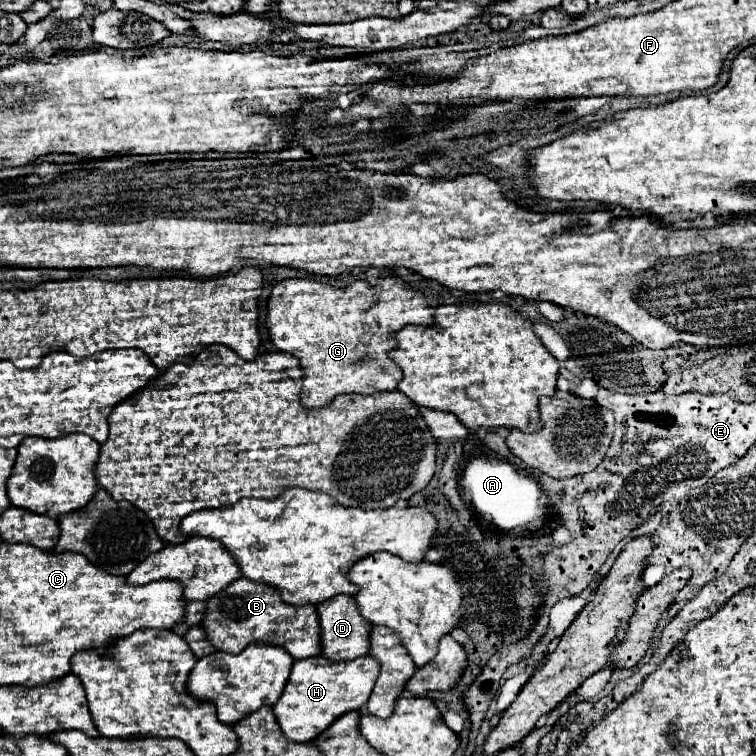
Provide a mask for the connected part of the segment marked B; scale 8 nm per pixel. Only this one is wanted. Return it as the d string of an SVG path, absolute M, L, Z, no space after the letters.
M238 578L226 590L214 594L214 598L204 600L206 612L202 628L208 642L216 650L238 654L248 644L274 644L292 654L292 658L310 658L320 654L320 634L318 634L318 614L314 606L290 606L280 600L276 588L252 582L248 578Z

